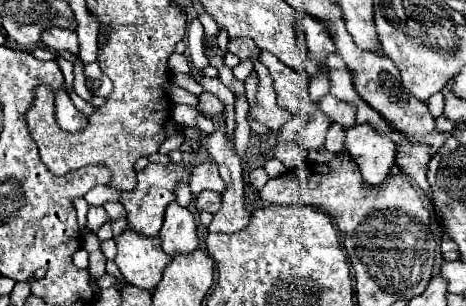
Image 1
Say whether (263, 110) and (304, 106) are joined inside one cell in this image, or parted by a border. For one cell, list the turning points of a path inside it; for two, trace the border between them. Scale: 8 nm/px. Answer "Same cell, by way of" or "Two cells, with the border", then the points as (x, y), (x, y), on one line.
Two cells, with the border (276, 96), (276, 101), (278, 102), (278, 105), (280, 107), (286, 108), (288, 109), (288, 111), (291, 111), (295, 114)

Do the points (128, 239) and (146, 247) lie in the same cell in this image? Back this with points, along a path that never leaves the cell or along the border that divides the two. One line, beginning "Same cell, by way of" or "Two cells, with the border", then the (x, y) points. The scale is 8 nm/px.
Same cell, by way of (137, 245)

